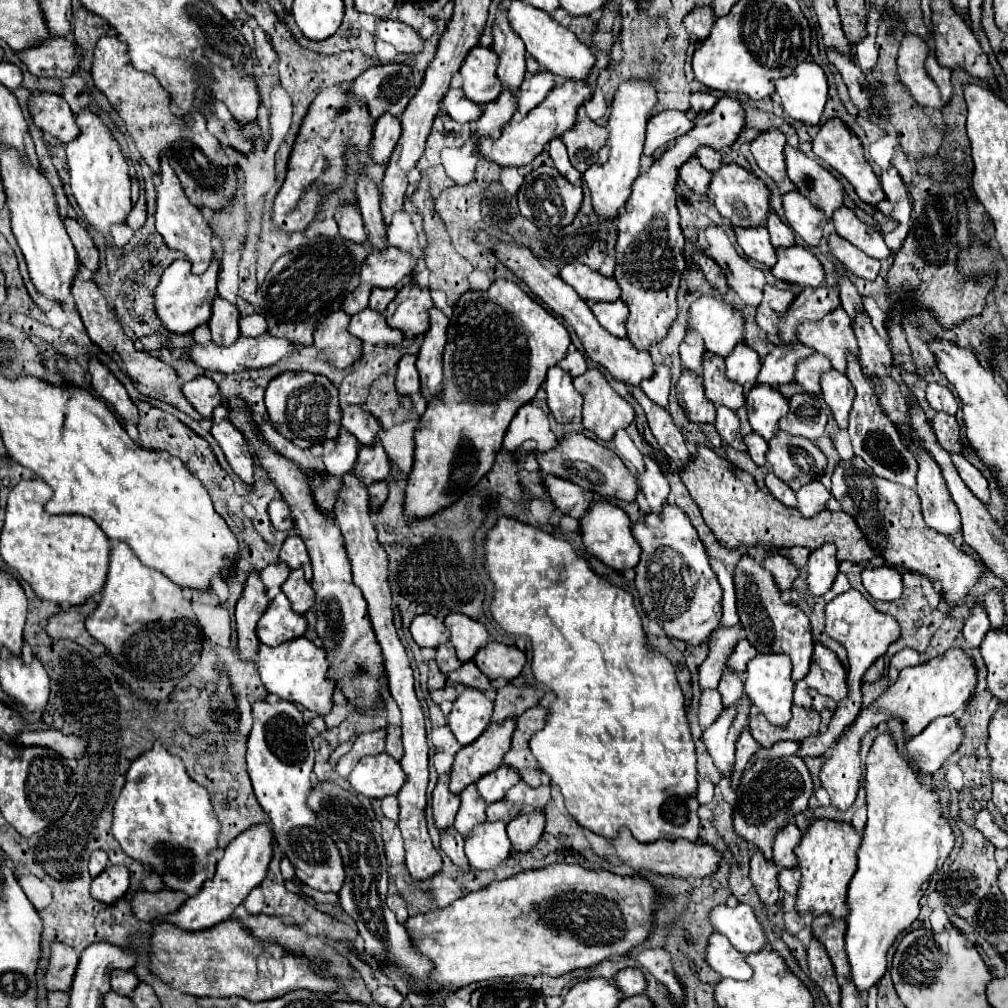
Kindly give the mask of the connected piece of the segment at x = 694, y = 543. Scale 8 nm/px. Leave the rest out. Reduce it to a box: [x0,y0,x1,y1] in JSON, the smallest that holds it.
[633,458,723,646]

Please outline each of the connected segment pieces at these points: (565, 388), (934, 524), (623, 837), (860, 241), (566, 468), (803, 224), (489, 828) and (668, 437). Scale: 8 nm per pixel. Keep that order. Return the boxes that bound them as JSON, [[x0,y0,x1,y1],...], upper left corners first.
[[545,366,583,424],[911,438,961,536],[611,828,723,878],[831,206,891,260],[537,434,639,502],[783,190,827,246],[465,822,511,870],[627,386,691,462]]

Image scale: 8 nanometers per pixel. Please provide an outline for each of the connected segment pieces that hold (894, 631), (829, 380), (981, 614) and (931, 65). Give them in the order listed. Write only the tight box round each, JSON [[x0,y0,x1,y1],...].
[[825,590,901,698],[821,370,853,428],[963,604,991,646],[925,54,953,102]]

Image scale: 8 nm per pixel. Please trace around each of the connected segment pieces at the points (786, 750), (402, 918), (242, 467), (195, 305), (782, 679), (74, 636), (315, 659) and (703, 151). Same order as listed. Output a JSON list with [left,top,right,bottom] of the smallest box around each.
[[753,742,799,762],[387,894,409,924],[211,418,255,486],[155,248,223,334],[745,654,793,724],[47,598,105,656],[257,636,335,716],[697,146,723,172]]

